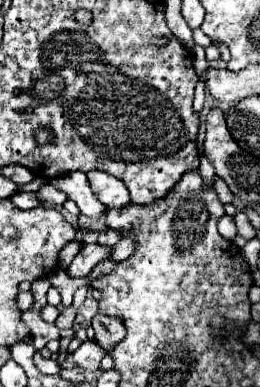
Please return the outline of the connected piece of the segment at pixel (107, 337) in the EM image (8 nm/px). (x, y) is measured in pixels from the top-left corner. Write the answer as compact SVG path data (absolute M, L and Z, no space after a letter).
M97 312L95 318L91 320L91 326L95 330L95 338L97 342L107 350L111 352L113 346L123 340L125 336L125 328L123 328L123 322L119 322L119 318L115 316L107 316L103 312Z

